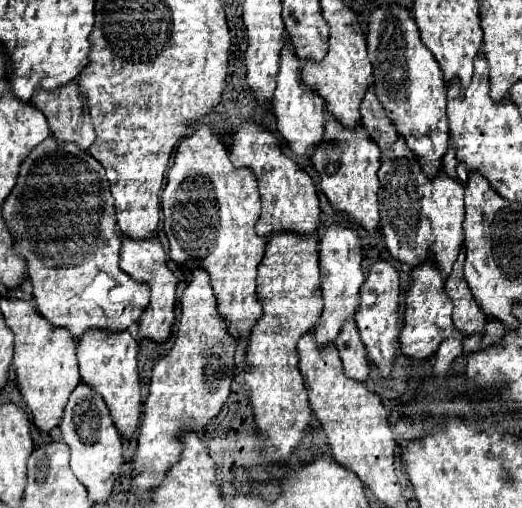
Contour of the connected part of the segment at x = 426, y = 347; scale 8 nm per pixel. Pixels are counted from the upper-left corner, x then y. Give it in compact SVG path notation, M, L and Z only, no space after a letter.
M425 262L411 272L411 286L405 294L405 326L399 336L399 348L405 356L413 360L427 360L431 358L439 344L451 336L453 324L451 324L451 310L453 302L445 296L443 290L443 276L437 268L433 268L431 262Z

